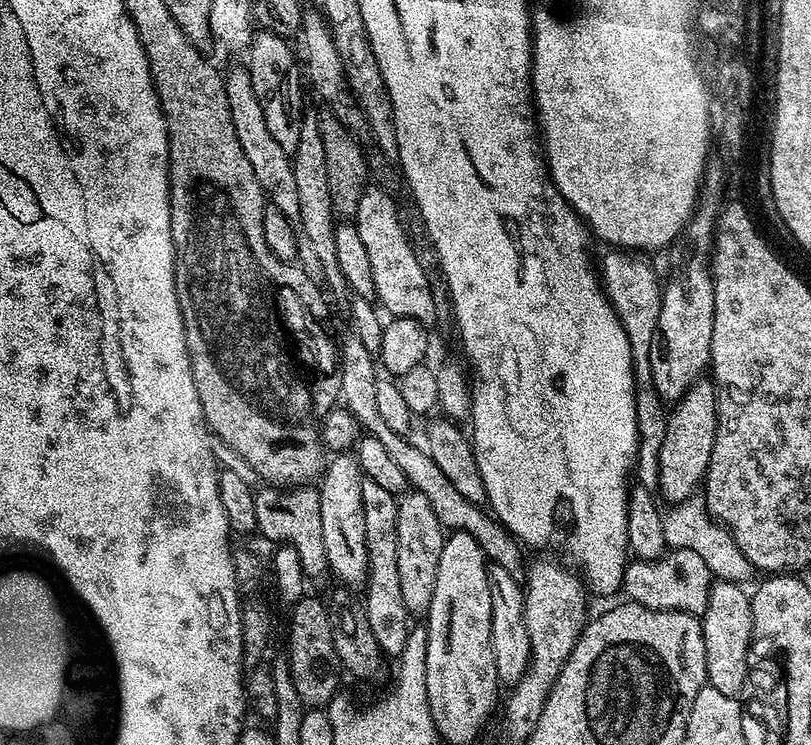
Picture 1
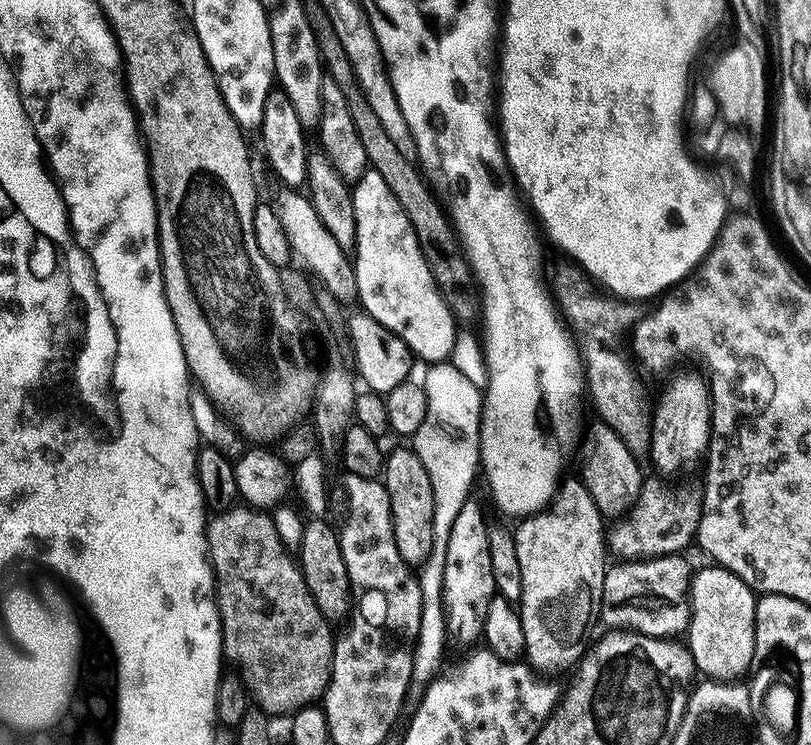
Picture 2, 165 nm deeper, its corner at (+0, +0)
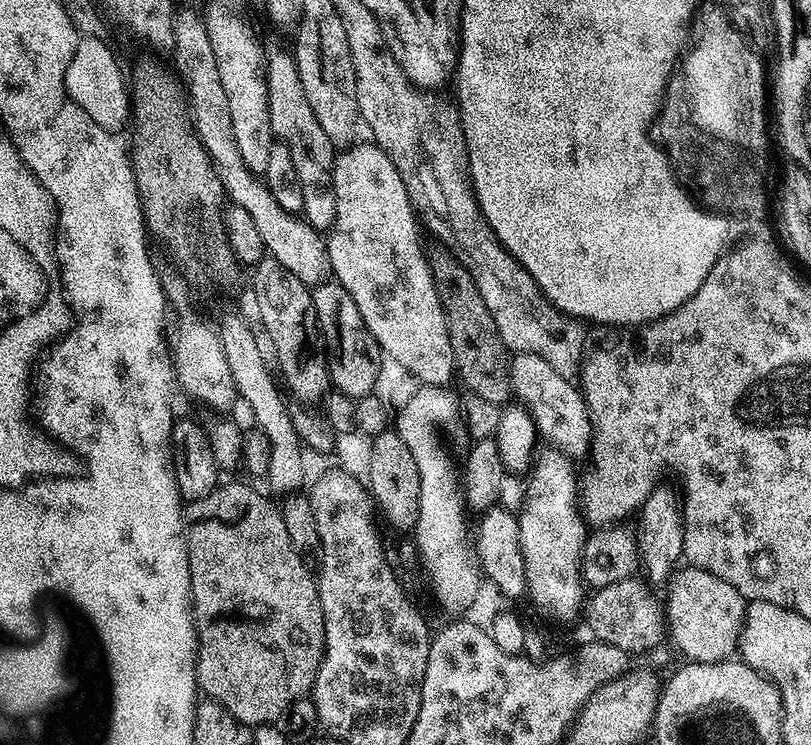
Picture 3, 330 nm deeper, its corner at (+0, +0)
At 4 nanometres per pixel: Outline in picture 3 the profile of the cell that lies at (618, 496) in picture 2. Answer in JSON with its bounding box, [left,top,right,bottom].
[510,353,592,457]

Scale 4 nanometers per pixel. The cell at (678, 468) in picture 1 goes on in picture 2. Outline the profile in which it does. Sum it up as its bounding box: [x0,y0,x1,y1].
[606,479,704,561]

